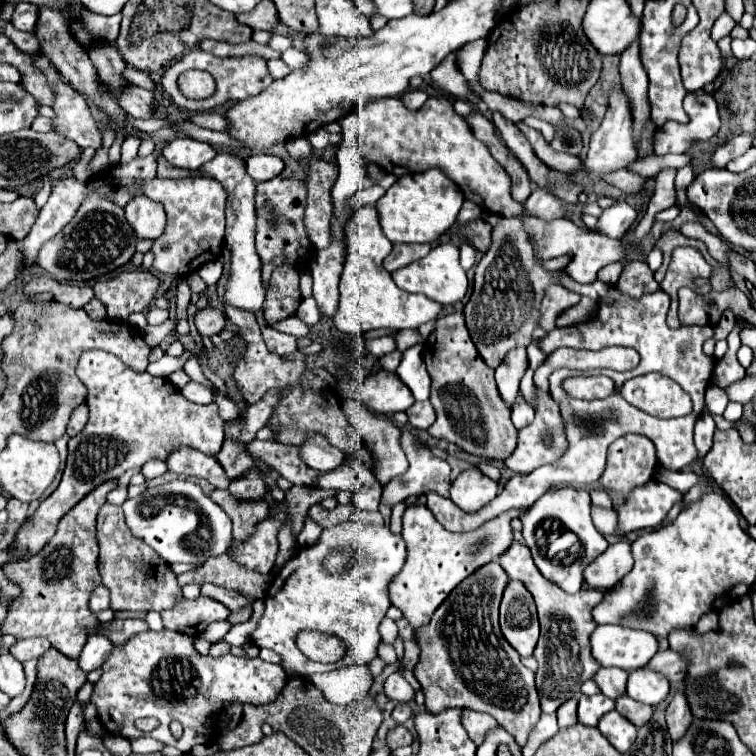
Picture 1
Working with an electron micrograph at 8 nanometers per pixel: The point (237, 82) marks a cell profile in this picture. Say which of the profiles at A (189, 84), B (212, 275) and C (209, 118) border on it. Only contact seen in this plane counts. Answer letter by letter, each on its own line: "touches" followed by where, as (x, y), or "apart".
A: touches (199, 70)
B: apart
C: touches (202, 111)

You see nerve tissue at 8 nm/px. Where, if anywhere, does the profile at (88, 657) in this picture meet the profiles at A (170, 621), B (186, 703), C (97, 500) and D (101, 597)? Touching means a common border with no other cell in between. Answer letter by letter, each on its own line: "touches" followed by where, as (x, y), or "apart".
A: apart
B: touches (109, 657)
C: touches (107, 637)
D: apart

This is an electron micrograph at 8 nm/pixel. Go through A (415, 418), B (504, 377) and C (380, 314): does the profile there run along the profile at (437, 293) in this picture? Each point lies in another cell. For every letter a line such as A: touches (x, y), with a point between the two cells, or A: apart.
A: apart
B: apart
C: touches (415, 292)

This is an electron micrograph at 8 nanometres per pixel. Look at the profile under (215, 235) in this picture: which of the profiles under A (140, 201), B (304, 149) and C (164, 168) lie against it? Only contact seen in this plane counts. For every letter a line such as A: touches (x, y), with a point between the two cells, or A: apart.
A: touches (163, 208)
B: apart
C: touches (179, 177)

